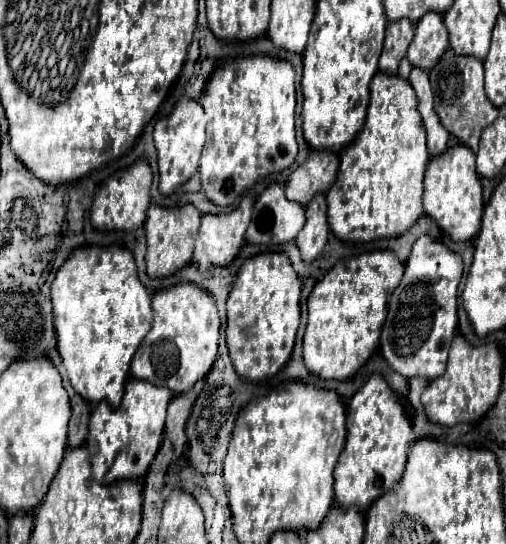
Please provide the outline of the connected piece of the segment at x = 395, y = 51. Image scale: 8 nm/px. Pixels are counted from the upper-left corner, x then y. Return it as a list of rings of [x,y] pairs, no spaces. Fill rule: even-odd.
[[[409,19],[391,21],[387,25],[385,45],[383,45],[383,51],[379,57],[379,71],[395,75],[399,61],[405,57],[411,39],[413,39],[413,23]]]

